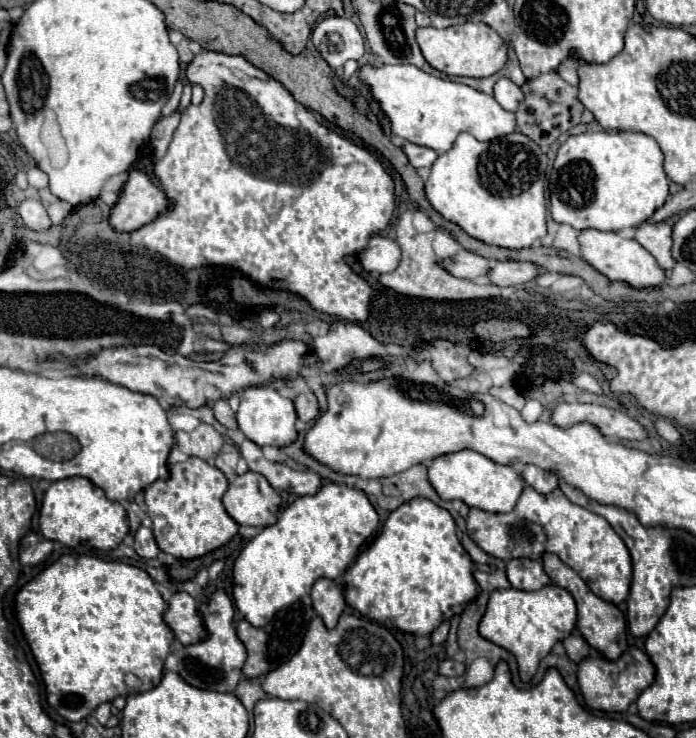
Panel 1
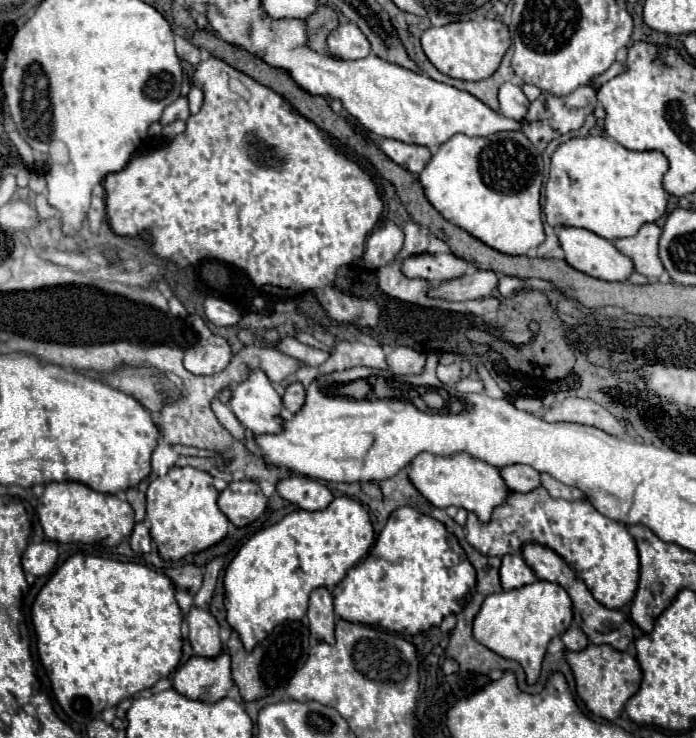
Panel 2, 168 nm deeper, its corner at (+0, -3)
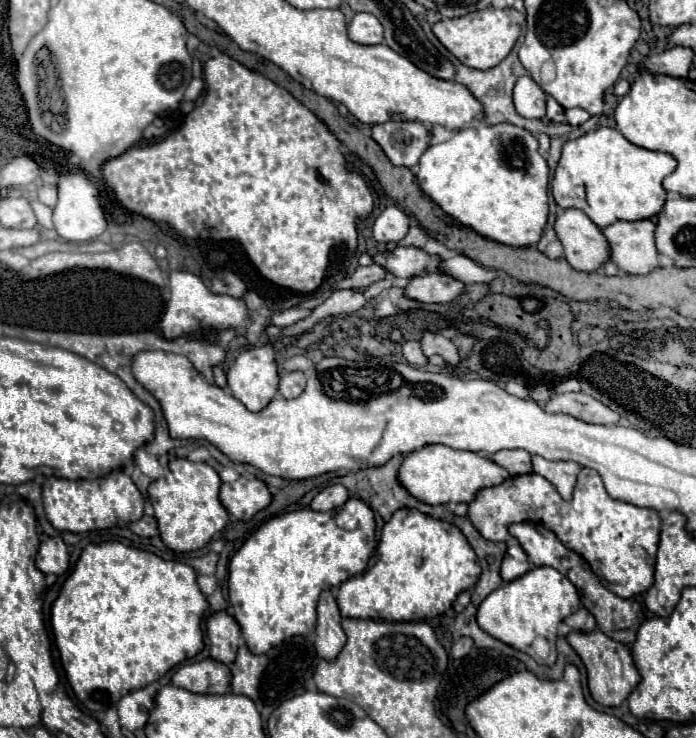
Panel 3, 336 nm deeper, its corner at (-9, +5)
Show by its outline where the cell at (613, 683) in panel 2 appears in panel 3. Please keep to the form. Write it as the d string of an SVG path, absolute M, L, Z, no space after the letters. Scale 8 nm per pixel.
M601 630L595 632L569 632L567 640L571 648L581 656L585 668L587 668L587 678L589 678L589 692L595 702L603 706L619 706L631 690L641 682L641 676L633 664L631 652L627 648L621 648L623 644L611 640L605 636Z

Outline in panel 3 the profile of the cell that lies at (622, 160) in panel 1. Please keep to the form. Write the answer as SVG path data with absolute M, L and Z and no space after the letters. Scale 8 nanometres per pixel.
M595 128L565 142L551 190L561 208L579 208L593 224L605 228L617 220L645 220L657 216L667 198L661 182L675 166L677 162L671 154L639 148L617 128Z

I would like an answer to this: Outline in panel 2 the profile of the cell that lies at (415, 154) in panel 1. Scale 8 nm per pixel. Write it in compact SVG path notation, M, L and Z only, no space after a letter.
M382 140L380 148L390 160L394 160L402 168L410 170L412 174L420 174L422 168L426 168L426 164L432 156L430 150L424 148L424 146L404 144L404 142L398 142L398 140Z

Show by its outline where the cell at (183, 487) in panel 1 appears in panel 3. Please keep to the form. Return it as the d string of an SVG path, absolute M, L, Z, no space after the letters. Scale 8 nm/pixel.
M179 458L169 462L161 478L153 480L147 488L149 502L155 510L155 518L161 540L175 552L193 552L209 544L215 532L221 532L229 520L227 510L219 502L219 474L203 462L189 462Z

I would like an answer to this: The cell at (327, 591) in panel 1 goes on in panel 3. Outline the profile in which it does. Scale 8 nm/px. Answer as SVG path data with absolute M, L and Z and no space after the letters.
M331 590L321 592L317 604L317 628L315 628L315 650L323 660L335 660L341 652L347 636L341 628L341 614Z

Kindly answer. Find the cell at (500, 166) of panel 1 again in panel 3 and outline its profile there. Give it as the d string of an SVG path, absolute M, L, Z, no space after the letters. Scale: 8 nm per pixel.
M483 124L481 128L467 128L457 130L453 138L447 142L441 140L452 133L443 127L432 128L431 145L423 156L419 158L419 188L447 212L453 220L459 220L459 224L471 228L473 232L479 232L479 236L507 244L507 246L529 246L539 242L543 226L547 222L547 186L549 186L549 168L545 158L537 152L537 138L513 124Z

